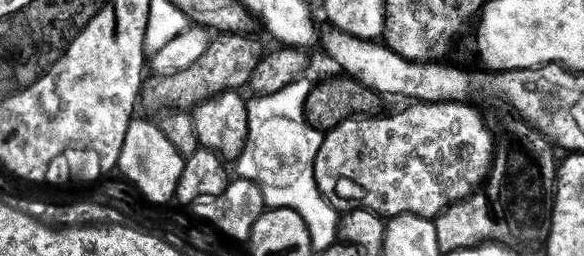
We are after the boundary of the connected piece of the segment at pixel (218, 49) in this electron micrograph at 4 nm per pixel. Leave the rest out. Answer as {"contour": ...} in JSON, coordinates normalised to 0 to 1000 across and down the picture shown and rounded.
{"contour":[[[387,129],[360,156],[354,199],[337,246],[289,297],[277,297],[264,340],[262,363],[277,395],[279,414],[301,430],[330,434],[339,410],[349,410],[360,387],[370,387],[382,363],[406,363],[418,332],[435,328],[443,246],[457,203],[447,180],[440,137],[425,129]]]}

